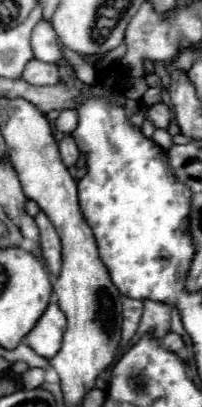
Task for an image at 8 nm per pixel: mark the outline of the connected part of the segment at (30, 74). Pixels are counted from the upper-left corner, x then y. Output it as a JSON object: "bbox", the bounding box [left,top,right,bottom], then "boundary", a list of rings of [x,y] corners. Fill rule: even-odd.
{"bbox":[23,60,61,86],"boundary":[[[31,60],[25,66],[23,80],[27,80],[29,84],[35,84],[35,86],[53,86],[53,84],[61,82],[61,76],[59,76],[59,70],[57,70],[55,64]]]}

